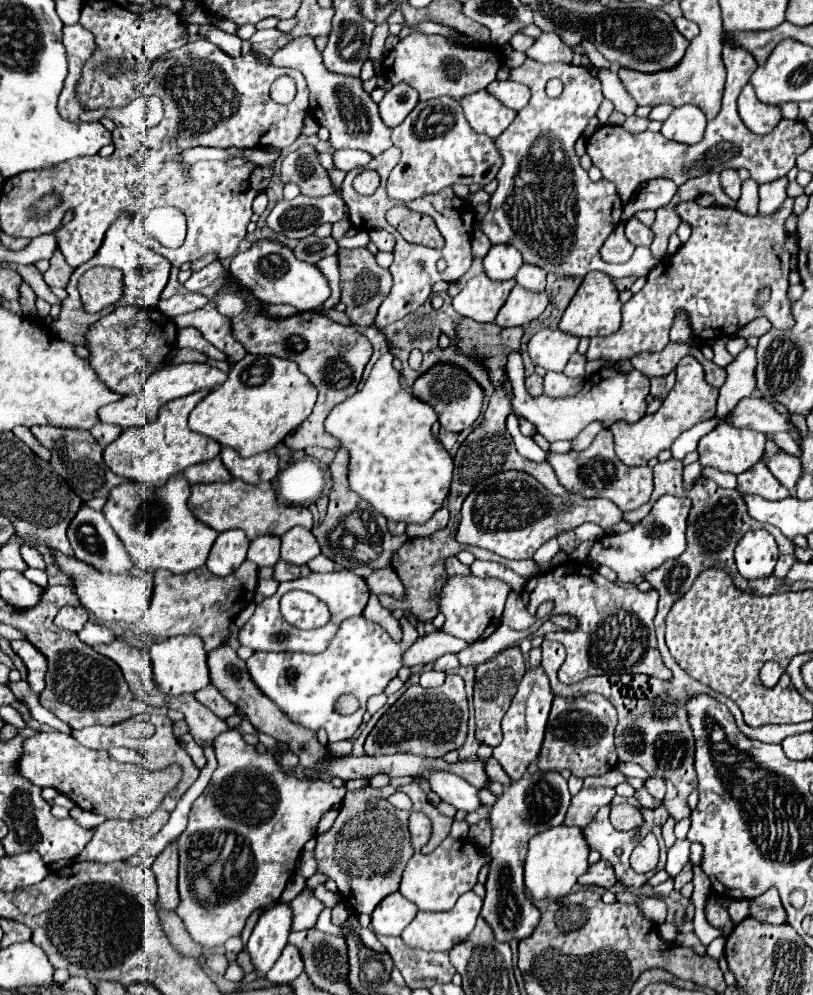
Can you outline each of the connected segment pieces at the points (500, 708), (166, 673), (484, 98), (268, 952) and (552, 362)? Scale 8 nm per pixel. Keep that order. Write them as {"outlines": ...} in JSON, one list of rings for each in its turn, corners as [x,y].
{"outlines":[[[[513,646],[513,650],[501,652],[495,660],[489,660],[481,666],[477,666],[477,682],[475,682],[475,720],[477,720],[477,740],[485,742],[489,746],[497,746],[501,742],[501,718],[505,716],[519,680],[525,676],[525,660],[519,650],[519,646]]],[[[173,636],[163,642],[155,642],[149,648],[153,680],[159,692],[169,696],[195,694],[199,688],[209,684],[209,668],[207,668],[207,652],[203,650],[203,642],[199,636]]],[[[487,90],[465,96],[461,106],[471,128],[479,134],[487,134],[489,138],[497,138],[517,116],[515,110],[503,106]]],[[[285,902],[267,908],[257,920],[247,944],[247,952],[259,978],[267,976],[277,956],[287,946],[289,932],[291,932],[291,908]]],[[[545,328],[529,340],[529,356],[535,366],[543,366],[545,370],[553,372],[563,372],[567,360],[577,352],[577,344],[577,336]]]]}

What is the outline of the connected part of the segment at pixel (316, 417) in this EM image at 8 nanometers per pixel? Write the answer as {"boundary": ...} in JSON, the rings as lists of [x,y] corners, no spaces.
{"boundary":[[[249,304],[249,314],[235,316],[231,318],[231,322],[235,338],[245,346],[247,352],[273,354],[277,358],[293,360],[319,390],[319,398],[311,416],[285,436],[285,446],[289,450],[305,450],[309,446],[339,448],[339,442],[323,430],[323,422],[335,404],[347,400],[357,392],[363,368],[373,352],[371,342],[355,326],[337,324],[327,316],[321,316],[319,312],[299,312],[299,316],[291,318],[271,318],[265,312],[259,312],[253,304]]]}

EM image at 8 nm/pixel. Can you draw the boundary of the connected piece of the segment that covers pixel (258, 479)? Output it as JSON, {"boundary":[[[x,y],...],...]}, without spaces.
{"boundary":[[[223,448],[221,460],[233,478],[255,486],[267,486],[279,472],[277,456],[273,452],[261,452],[257,456],[243,458],[233,448]]]}

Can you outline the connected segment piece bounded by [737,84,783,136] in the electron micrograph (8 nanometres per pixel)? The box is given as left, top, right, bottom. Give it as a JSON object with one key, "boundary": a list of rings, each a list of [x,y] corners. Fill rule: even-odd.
{"boundary":[[[747,84],[741,90],[737,104],[739,104],[739,116],[741,116],[743,124],[757,136],[769,134],[779,124],[779,120],[783,118],[781,108],[771,106],[771,104],[763,104],[755,96],[755,90],[753,90],[751,84]]]}

